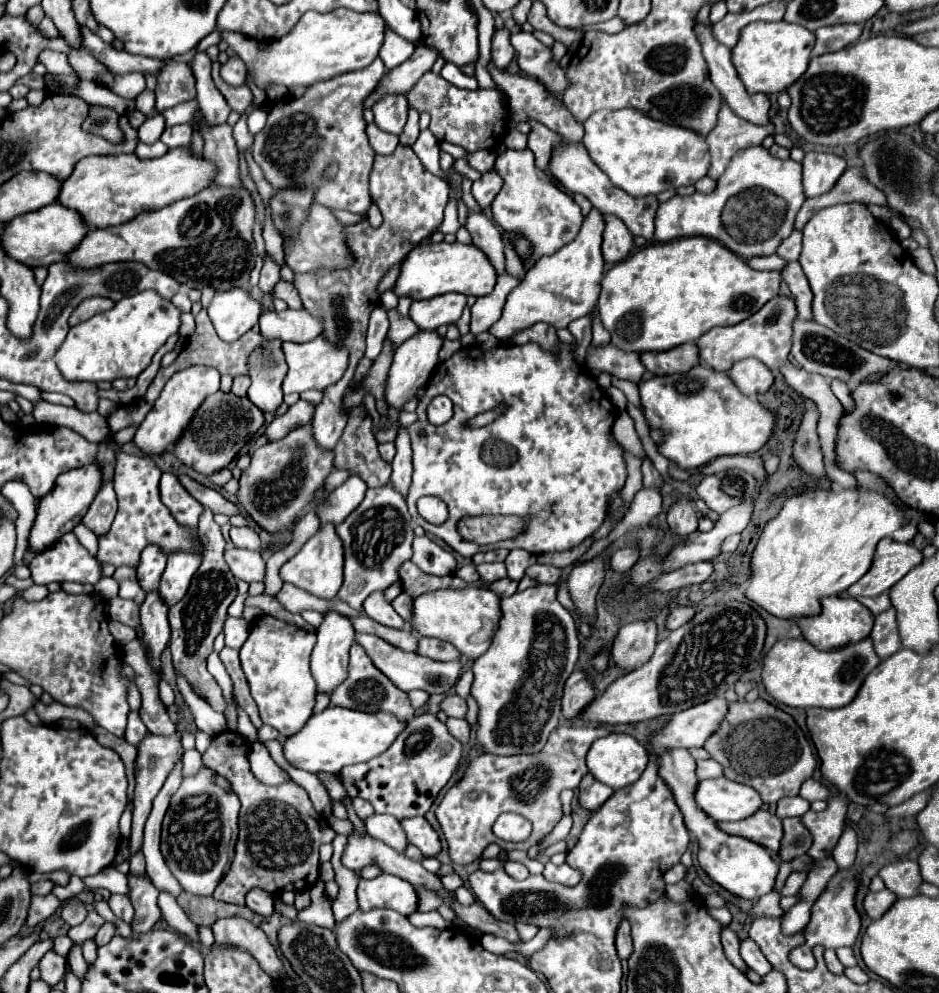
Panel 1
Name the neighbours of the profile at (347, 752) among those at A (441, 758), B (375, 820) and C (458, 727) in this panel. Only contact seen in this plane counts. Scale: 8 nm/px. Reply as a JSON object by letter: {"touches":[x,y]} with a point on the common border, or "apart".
{"A":{"touches":[375,756]},"B":"apart","C":"apart"}

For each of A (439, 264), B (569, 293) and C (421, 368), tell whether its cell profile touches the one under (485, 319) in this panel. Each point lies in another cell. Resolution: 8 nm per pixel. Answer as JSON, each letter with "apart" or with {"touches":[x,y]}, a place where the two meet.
{"A":{"touches":[492,289]},"B":{"touches":[504,304]},"C":"apart"}

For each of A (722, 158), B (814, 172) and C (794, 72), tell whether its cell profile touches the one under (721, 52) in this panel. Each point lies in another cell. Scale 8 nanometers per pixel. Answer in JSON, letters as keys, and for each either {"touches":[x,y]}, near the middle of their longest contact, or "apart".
{"A":{"touches":[743,118]},"B":"apart","C":{"touches":[741,80]}}

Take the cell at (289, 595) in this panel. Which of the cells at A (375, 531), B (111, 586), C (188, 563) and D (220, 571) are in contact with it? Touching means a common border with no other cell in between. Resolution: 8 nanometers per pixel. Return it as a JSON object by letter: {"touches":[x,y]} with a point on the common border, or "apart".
{"A":{"touches":[348,604]},"B":"apart","C":"apart","D":"apart"}

